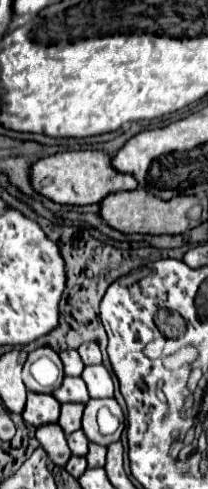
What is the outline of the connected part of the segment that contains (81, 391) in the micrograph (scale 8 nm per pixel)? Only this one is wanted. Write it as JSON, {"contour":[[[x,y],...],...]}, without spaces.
{"contour":[[[64,377],[60,389],[56,389],[52,393],[60,403],[82,403],[86,405],[90,401],[86,383],[82,381],[82,377]]]}

